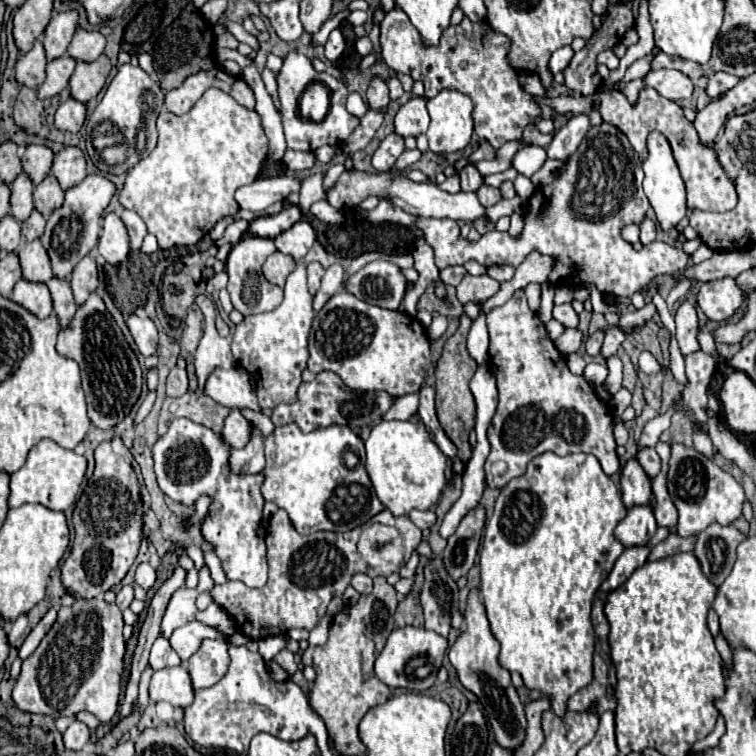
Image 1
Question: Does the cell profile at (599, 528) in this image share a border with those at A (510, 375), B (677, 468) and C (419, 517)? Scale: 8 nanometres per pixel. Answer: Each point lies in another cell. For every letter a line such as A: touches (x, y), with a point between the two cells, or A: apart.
A: touches (560, 455)
B: apart
C: apart

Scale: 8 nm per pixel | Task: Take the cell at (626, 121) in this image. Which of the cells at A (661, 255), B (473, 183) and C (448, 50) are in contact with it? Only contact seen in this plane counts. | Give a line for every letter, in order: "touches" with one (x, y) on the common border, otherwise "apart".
A: touches (627, 139)
B: apart
C: touches (534, 101)

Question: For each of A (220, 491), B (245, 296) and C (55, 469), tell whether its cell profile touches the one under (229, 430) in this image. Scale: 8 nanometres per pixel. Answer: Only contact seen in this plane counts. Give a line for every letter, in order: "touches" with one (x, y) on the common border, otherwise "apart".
A: touches (225, 440)
B: apart
C: apart

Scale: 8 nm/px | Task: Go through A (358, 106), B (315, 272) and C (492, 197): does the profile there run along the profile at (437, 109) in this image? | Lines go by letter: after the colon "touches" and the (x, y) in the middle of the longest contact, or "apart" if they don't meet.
A: apart
B: apart
C: apart

